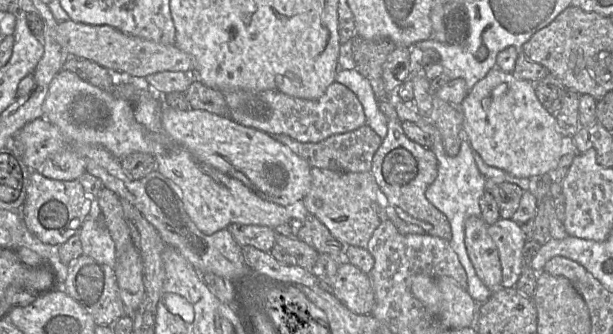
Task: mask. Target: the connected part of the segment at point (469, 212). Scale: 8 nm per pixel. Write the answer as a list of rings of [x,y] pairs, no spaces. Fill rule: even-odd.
[[[394,100],[394,108],[401,122],[413,122],[431,138],[431,150],[434,152],[438,162],[438,173],[436,180],[428,187],[426,197],[432,205],[434,205],[447,217],[452,230],[450,244],[457,254],[458,259],[467,275],[468,284],[466,291],[477,304],[482,304],[489,298],[492,291],[479,279],[468,256],[465,246],[465,221],[470,216],[481,216],[479,203],[482,195],[486,192],[486,179],[503,180],[509,183],[514,183],[523,191],[531,190],[532,182],[534,180],[529,178],[514,177],[505,173],[504,171],[501,171],[500,169],[487,165],[472,149],[466,137],[461,143],[458,155],[454,157],[448,156],[444,150],[440,132],[435,125],[430,122],[427,116],[422,116],[417,111],[414,104],[406,104],[402,101],[396,102]]]

